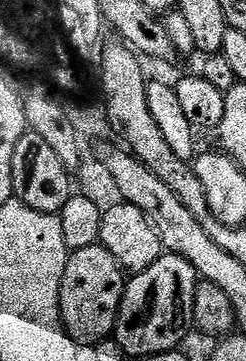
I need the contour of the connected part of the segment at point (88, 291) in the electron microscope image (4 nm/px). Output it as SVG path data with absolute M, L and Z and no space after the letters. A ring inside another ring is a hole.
M100 245L73 252L64 269L64 281L60 289L62 326L79 345L97 345L114 330L118 310L122 304L124 272L122 267Z

